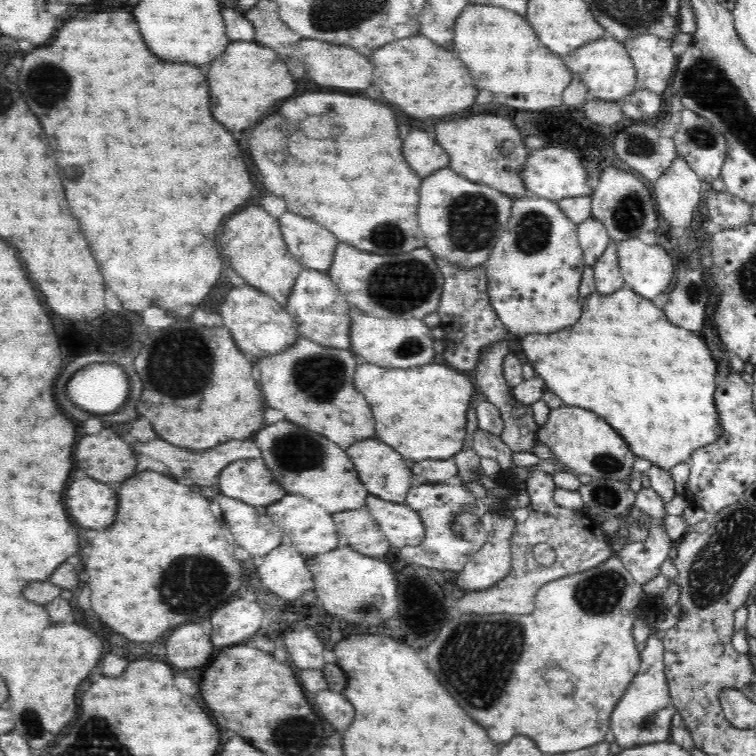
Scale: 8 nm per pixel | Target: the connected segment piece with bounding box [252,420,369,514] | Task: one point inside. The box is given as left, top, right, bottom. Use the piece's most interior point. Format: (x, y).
(290, 452)

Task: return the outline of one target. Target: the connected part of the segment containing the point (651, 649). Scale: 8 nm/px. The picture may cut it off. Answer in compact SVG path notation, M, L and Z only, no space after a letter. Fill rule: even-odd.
M654 634L648 636L644 650L640 652L640 668L634 675L632 684L616 704L612 712L612 734L622 747L633 747L636 744L653 743L654 741L671 740L671 720L676 714L676 707L669 698L668 681L664 674L664 643Z

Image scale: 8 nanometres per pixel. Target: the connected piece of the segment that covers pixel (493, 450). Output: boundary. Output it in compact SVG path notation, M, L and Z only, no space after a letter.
M478 428L471 437L474 444L473 450L479 457L490 457L494 459L503 470L515 468L512 460L513 451L504 444L498 435L484 431Z

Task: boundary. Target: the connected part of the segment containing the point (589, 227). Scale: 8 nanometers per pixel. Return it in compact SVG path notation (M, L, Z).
M592 216L577 225L577 231L578 243L582 247L585 264L593 268L597 258L605 252L605 248L608 248L608 244L610 244L606 227L604 223Z

